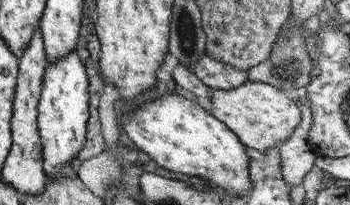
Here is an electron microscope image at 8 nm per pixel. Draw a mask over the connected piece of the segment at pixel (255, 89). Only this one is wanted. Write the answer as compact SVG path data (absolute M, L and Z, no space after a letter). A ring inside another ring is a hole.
M245 81L237 89L229 91L209 87L209 99L213 105L211 115L225 123L237 137L241 137L243 145L261 153L285 143L301 123L301 107L287 99L283 91L263 81Z

